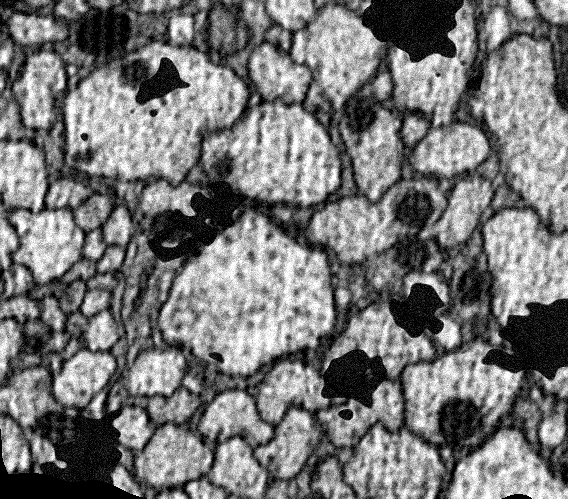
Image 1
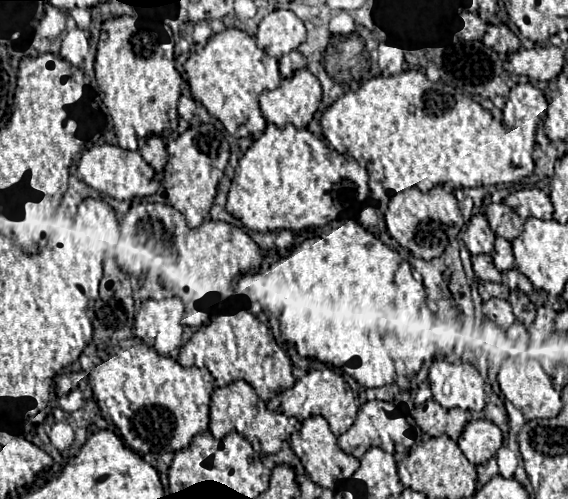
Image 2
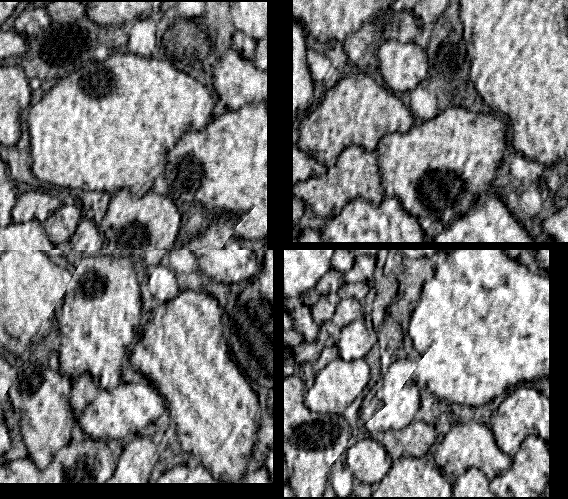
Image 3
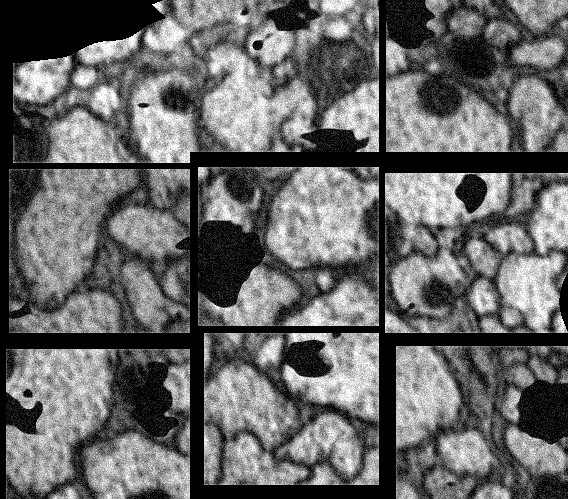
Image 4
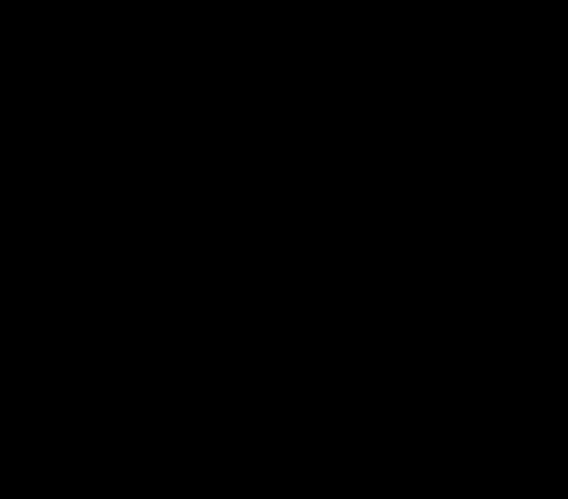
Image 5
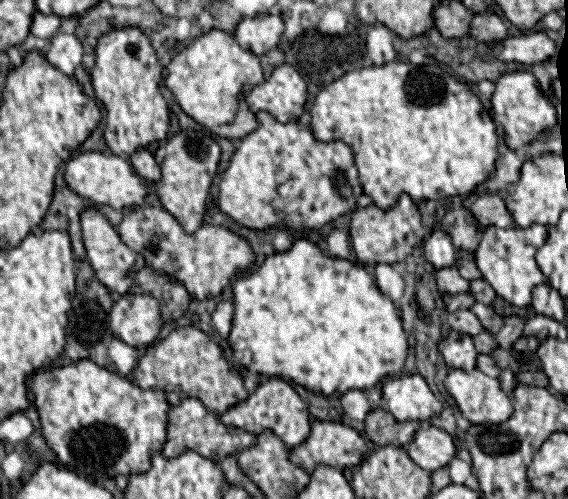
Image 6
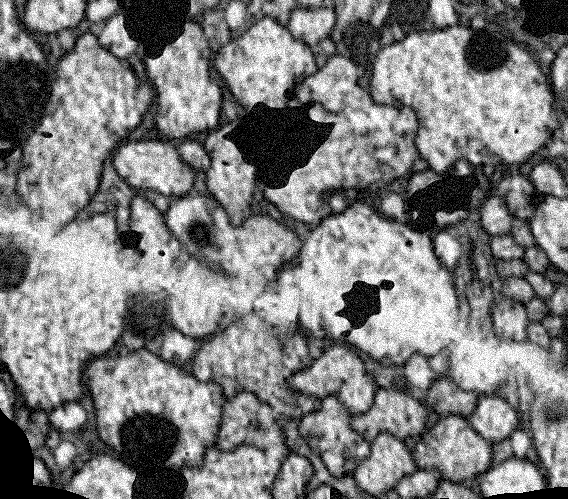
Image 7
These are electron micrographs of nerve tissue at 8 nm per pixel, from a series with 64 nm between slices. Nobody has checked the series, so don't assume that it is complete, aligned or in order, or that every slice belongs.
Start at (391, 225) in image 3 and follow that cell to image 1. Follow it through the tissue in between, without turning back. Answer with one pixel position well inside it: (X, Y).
(404, 474)

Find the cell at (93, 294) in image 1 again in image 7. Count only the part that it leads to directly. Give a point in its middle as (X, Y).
(517, 290)

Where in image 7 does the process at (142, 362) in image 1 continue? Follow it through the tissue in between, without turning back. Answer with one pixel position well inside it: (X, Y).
(474, 366)

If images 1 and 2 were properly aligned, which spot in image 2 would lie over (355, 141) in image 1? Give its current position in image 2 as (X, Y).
(213, 164)

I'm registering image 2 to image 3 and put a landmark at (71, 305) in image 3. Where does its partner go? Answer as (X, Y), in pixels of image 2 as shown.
(165, 68)

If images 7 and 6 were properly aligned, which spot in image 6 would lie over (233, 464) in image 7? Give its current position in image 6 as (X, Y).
(180, 472)

